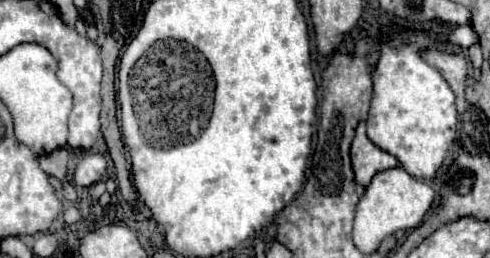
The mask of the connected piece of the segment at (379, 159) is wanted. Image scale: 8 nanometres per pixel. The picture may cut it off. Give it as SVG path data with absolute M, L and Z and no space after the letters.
M359 123L357 127L351 145L351 163L355 171L355 181L363 187L371 183L371 177L375 173L399 165L399 161L393 155L389 155L387 151L379 149L375 143L369 141L369 137L365 135L365 123Z

